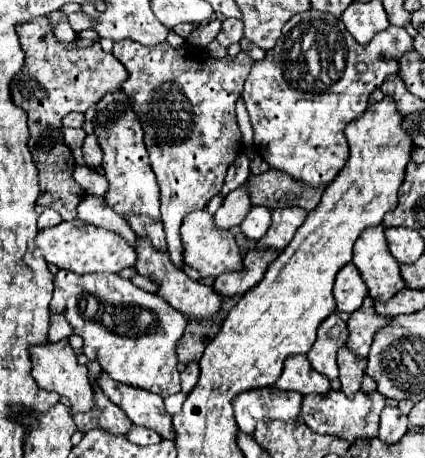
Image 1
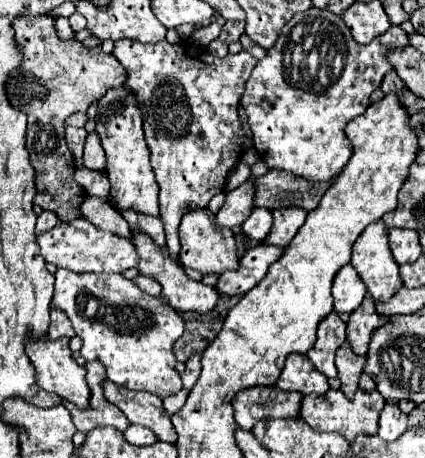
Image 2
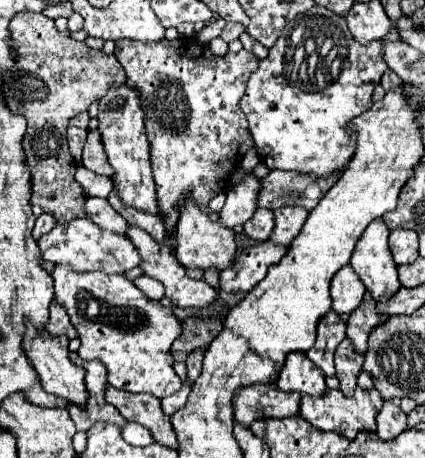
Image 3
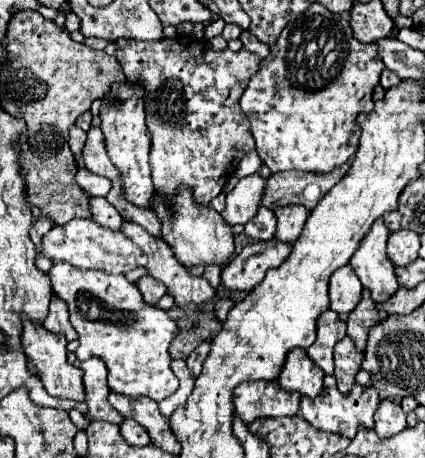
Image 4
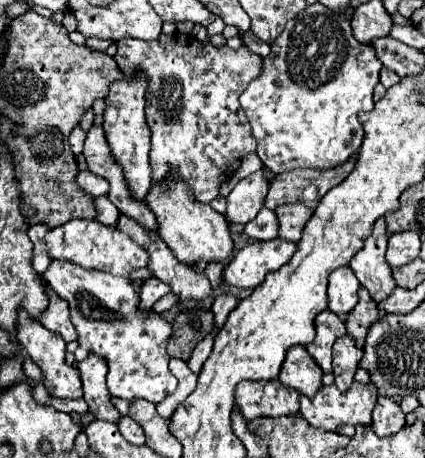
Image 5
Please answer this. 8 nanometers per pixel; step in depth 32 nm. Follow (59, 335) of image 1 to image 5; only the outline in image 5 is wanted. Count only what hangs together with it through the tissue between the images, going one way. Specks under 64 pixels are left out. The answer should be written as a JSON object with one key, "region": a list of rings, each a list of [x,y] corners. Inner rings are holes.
{"region":[[[50,290],[48,310],[44,312],[44,316],[40,316],[40,322],[44,328],[62,334],[66,342],[76,340],[76,330],[72,328],[70,314],[68,314],[68,304],[64,304],[64,300],[60,300],[60,296],[56,296],[56,292],[52,290]]]}

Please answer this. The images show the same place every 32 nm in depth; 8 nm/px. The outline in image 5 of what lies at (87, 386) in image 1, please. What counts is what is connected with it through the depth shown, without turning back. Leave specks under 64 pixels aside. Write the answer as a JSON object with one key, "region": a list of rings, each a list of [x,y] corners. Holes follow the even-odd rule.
{"region":[[[18,312],[18,342],[24,346],[28,356],[42,370],[44,386],[50,392],[50,396],[70,398],[70,400],[80,400],[84,396],[82,380],[80,380],[80,370],[66,364],[66,360],[64,360],[64,356],[66,356],[66,342],[64,342],[64,338],[60,334],[48,332],[38,320],[28,318],[26,312]]]}

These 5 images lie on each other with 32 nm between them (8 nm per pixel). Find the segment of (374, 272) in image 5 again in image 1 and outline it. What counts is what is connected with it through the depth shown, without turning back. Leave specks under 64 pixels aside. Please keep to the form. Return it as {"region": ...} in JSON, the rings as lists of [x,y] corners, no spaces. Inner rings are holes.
{"region":[[[384,226],[368,228],[360,236],[360,240],[356,242],[356,252],[352,262],[360,270],[370,290],[370,296],[378,302],[388,302],[402,288],[406,288],[406,282],[400,274],[400,264],[388,252],[382,230]]]}

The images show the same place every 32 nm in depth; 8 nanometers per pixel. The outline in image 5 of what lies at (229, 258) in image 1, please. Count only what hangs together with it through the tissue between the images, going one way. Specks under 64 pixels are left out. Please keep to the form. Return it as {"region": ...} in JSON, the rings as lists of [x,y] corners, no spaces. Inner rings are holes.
{"region":[[[172,180],[172,188],[152,188],[148,196],[148,208],[156,214],[156,220],[160,224],[158,236],[168,244],[168,248],[174,252],[174,256],[184,264],[198,264],[204,260],[210,262],[226,262],[234,250],[230,226],[224,220],[222,214],[212,210],[206,204],[194,202],[192,190],[182,180]]]}

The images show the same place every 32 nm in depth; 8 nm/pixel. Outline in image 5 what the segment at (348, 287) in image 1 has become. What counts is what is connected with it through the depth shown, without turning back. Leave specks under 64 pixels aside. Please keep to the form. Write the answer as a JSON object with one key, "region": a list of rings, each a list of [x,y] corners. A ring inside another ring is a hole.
{"region":[[[342,266],[330,274],[328,282],[328,308],[332,312],[348,314],[358,304],[360,282],[350,266]]]}

